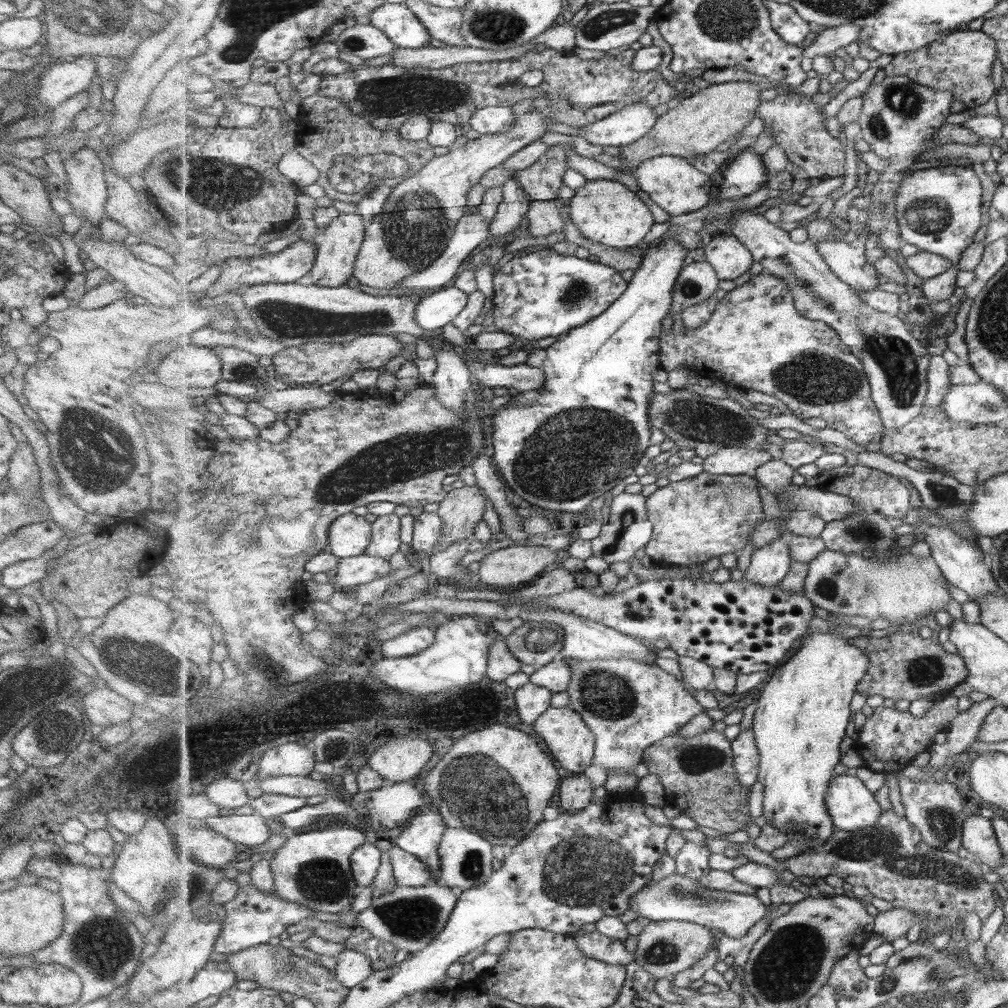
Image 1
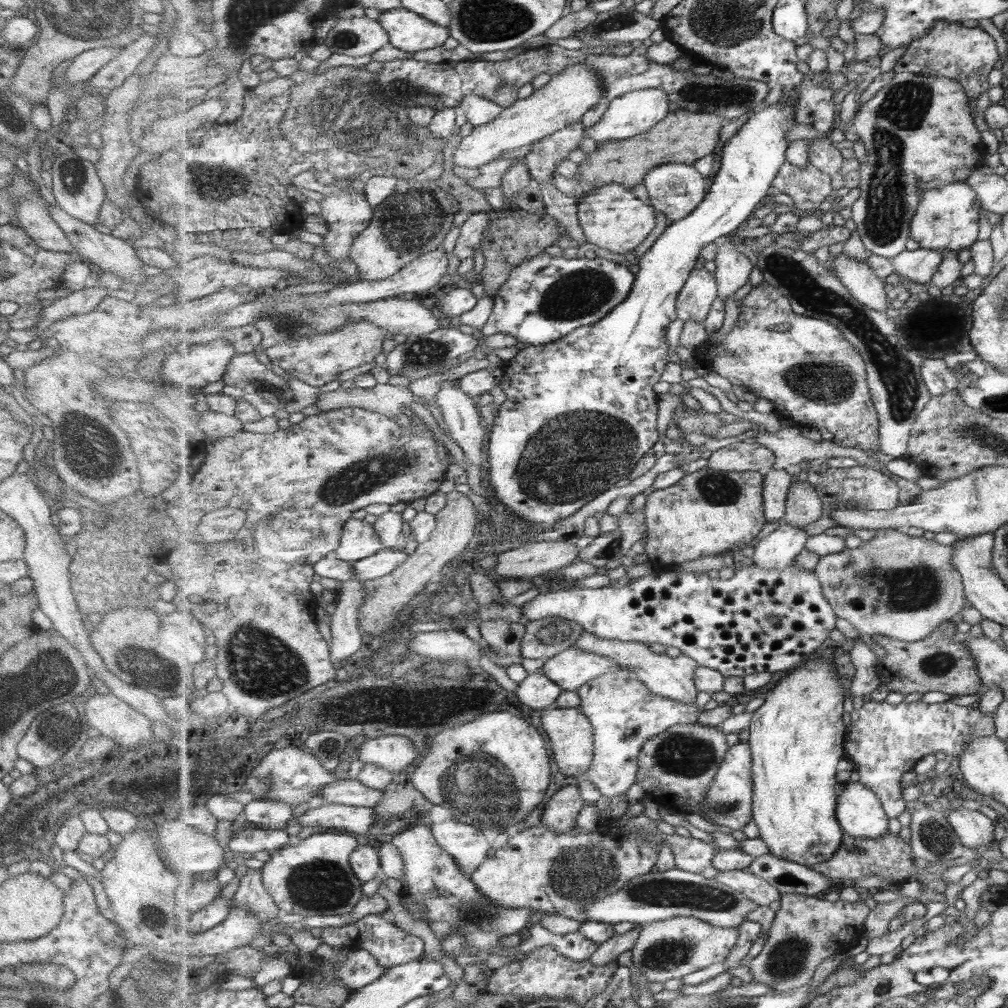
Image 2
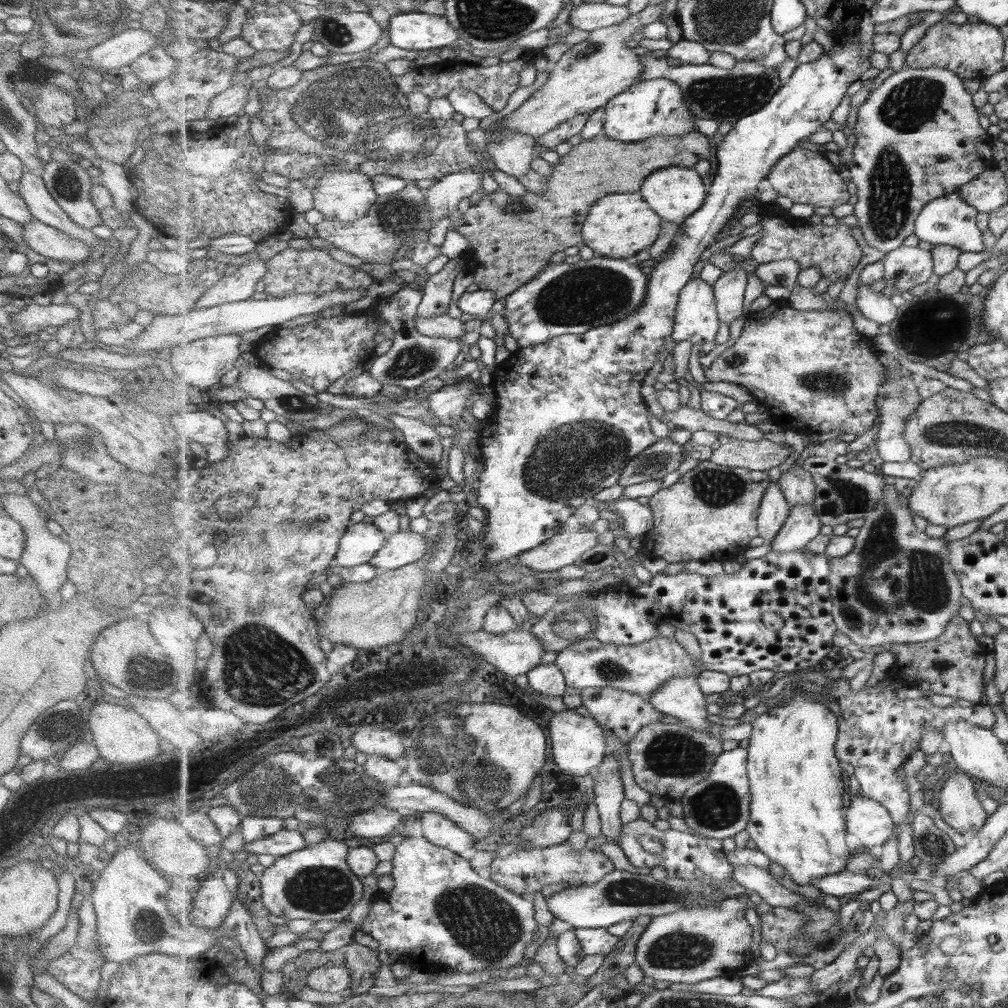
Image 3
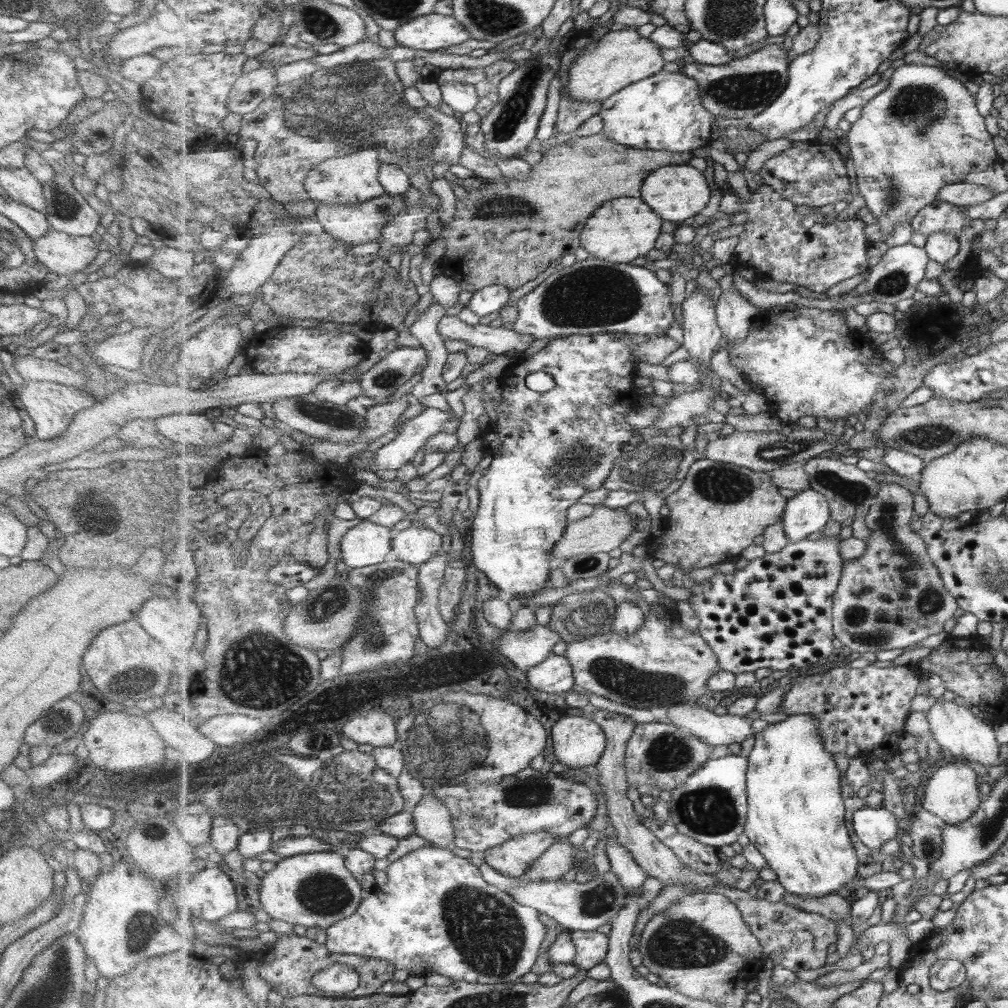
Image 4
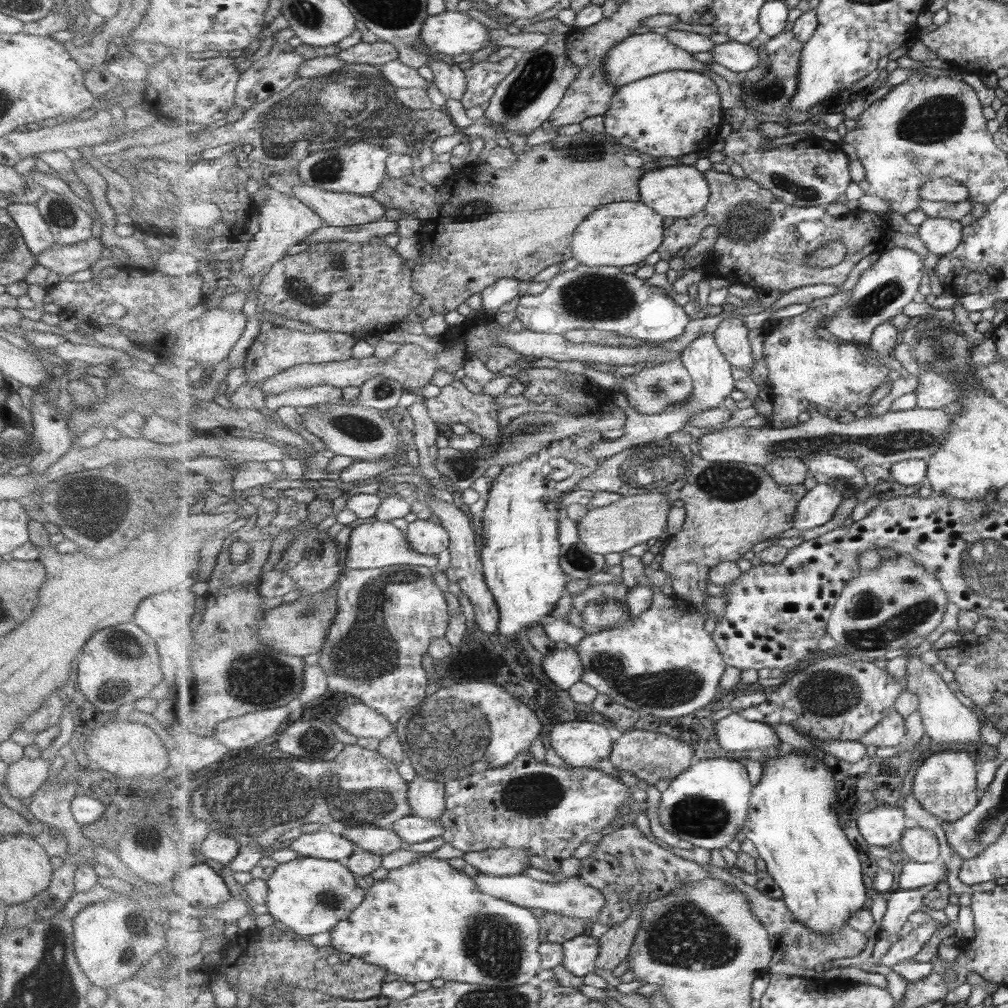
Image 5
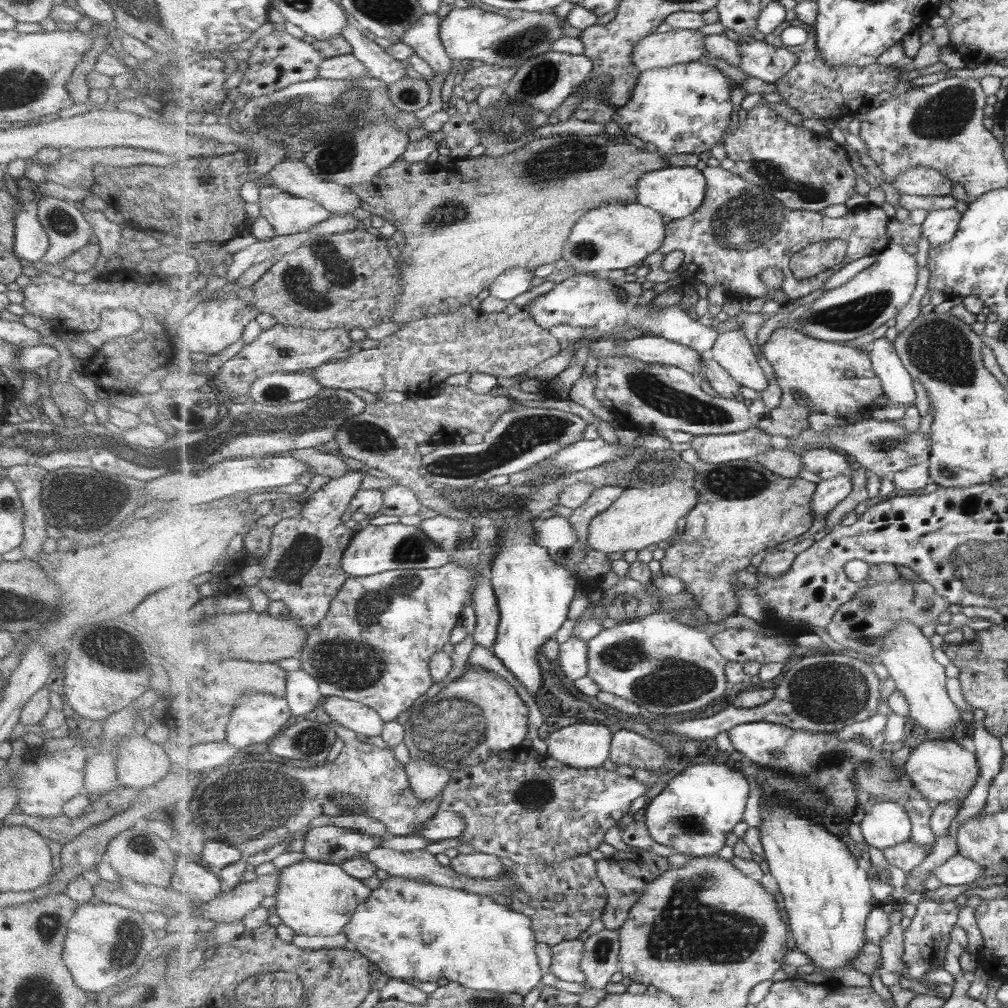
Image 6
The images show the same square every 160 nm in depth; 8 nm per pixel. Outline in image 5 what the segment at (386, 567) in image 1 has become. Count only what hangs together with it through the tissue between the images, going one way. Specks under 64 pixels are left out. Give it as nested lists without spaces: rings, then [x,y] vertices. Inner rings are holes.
[[[416,520],[407,528],[407,537],[413,551],[423,555],[441,556],[449,550],[450,535],[442,524],[433,524],[429,520]]]

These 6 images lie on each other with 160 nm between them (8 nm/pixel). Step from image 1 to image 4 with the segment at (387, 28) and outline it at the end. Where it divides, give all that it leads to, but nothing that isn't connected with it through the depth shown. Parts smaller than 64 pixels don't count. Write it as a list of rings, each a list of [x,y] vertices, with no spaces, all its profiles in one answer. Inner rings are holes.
[[[433,13],[411,19],[394,31],[394,38],[401,47],[436,51],[473,37],[453,15]]]

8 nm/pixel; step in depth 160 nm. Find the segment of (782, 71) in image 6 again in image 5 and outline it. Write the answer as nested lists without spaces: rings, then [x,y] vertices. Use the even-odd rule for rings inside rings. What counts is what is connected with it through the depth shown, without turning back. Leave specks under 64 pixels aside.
[[[732,40],[725,44],[717,44],[715,50],[710,53],[716,64],[742,75],[757,68],[760,62],[757,49]]]

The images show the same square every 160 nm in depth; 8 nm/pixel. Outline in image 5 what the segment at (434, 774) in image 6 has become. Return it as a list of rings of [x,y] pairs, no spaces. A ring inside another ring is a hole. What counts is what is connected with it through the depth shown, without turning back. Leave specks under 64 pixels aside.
[[[417,774],[408,784],[408,802],[413,814],[435,820],[445,812],[445,783]]]

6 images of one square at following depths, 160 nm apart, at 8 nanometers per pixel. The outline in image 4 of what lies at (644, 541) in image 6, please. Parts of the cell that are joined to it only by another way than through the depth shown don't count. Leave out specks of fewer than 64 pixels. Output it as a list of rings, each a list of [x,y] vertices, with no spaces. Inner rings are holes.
[[[601,506],[596,508],[595,513],[591,517],[581,521],[570,521],[563,538],[561,538],[560,543],[553,550],[553,561],[551,561],[553,562],[553,567],[556,567],[562,558],[573,557],[575,554],[608,553],[611,550],[615,550],[615,548],[620,548],[621,544],[627,542],[627,538],[633,532],[637,532],[635,527],[639,525],[634,520],[633,516],[623,512],[623,510]]]

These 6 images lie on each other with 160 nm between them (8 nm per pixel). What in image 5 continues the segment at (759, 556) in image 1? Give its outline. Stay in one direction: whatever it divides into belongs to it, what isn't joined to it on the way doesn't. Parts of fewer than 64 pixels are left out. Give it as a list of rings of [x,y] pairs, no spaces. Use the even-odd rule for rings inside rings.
[[[817,484],[802,499],[795,515],[795,528],[800,531],[827,525],[844,501],[831,484]]]

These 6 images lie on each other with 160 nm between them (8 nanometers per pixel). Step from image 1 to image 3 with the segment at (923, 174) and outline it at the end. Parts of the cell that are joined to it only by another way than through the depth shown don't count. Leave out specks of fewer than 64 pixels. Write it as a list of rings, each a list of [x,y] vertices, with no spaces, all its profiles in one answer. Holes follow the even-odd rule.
[[[951,193],[932,200],[916,220],[915,235],[923,242],[933,245],[947,244],[963,252],[983,252],[983,231],[977,226],[977,208],[969,204],[959,193]]]

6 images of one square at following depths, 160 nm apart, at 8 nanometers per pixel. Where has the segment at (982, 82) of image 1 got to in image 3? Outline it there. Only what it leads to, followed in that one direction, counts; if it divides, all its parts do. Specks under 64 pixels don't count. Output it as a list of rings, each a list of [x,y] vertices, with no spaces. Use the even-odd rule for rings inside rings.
[[[947,19],[931,26],[927,36],[907,54],[907,66],[910,68],[945,68],[955,72],[961,79],[981,81],[1005,70],[1005,36],[997,26],[983,23],[967,23],[959,26]]]

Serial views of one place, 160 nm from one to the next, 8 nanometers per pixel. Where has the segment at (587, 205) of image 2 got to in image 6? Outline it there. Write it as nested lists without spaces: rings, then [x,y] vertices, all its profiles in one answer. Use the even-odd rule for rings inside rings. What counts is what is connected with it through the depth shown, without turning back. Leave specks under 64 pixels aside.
[[[603,204],[585,214],[573,227],[564,246],[563,259],[578,272],[605,274],[609,270],[627,270],[639,265],[663,246],[668,228],[657,209],[635,204]]]

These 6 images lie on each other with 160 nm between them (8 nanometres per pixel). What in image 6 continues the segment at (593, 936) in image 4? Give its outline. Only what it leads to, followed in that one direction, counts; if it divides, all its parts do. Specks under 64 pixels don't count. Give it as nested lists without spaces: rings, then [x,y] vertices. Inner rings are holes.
[[[564,940],[556,944],[553,946],[553,964],[549,971],[565,982],[586,982],[586,974],[581,968],[584,952],[583,940]]]

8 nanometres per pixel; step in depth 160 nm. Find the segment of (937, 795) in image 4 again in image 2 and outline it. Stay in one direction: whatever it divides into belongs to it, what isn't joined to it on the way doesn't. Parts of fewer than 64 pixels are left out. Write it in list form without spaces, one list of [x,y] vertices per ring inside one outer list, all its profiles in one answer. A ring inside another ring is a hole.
[[[975,805],[951,807],[948,819],[966,847],[981,851],[995,838],[995,821],[979,812]]]

